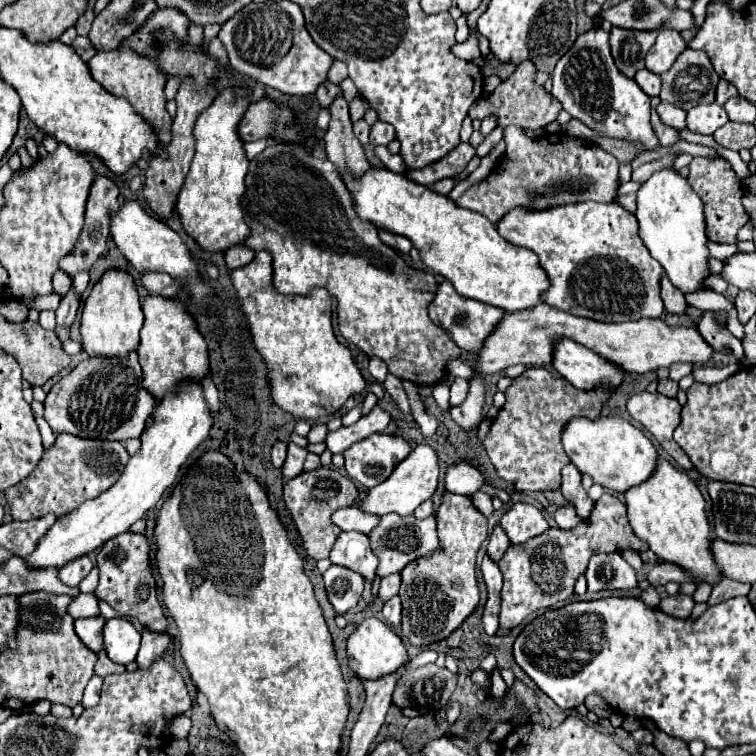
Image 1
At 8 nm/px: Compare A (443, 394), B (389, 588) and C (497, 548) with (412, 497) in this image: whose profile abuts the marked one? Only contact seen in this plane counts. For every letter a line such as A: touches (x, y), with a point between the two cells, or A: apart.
A: apart
B: apart
C: apart

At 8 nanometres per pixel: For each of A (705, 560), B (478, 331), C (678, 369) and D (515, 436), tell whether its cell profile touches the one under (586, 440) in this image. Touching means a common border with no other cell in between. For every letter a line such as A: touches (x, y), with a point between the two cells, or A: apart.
A: touches (645, 481)
B: apart
C: apart
D: touches (566, 426)

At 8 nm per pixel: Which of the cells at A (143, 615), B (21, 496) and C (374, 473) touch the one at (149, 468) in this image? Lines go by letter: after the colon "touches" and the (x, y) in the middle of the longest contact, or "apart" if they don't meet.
A: touches (113, 537)
B: touches (100, 494)
C: apart

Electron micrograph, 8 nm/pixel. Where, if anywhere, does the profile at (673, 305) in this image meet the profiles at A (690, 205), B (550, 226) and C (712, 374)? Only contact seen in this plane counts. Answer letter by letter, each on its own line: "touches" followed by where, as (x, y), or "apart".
A: touches (673, 285)
B: touches (660, 292)
C: apart

